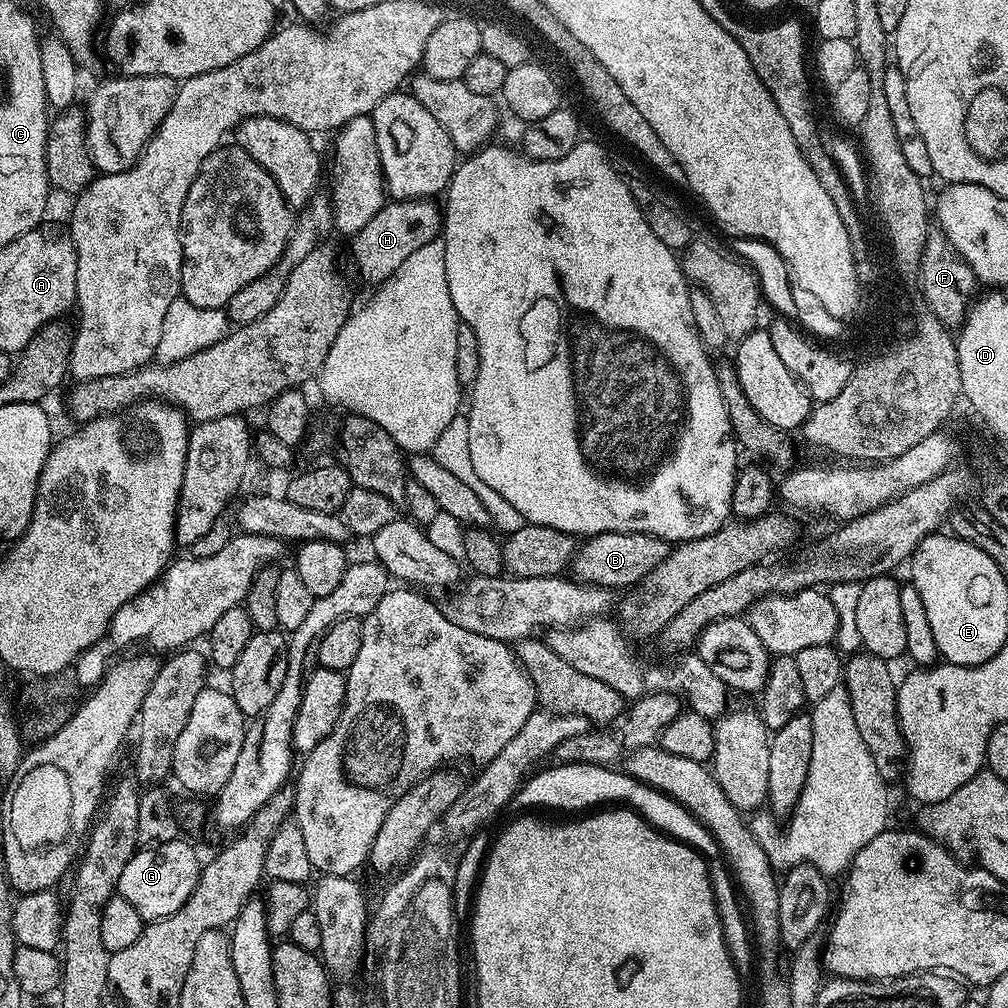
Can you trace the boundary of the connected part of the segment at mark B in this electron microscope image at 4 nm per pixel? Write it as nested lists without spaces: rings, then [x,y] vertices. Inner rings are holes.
[[[603,532],[589,536],[577,547],[570,565],[571,579],[577,584],[593,584],[599,588],[617,590],[639,585],[667,558],[669,541],[654,534],[637,532]]]

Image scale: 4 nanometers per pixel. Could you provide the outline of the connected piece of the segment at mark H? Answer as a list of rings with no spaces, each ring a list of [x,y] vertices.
[[[435,199],[426,200],[392,200],[385,203],[382,210],[378,210],[378,214],[374,214],[374,218],[370,218],[370,222],[366,222],[366,226],[362,226],[362,230],[358,230],[358,234],[351,237],[352,244],[352,264],[356,267],[356,272],[371,286],[379,286],[385,280],[391,278],[394,270],[398,270],[398,266],[402,266],[402,262],[406,262],[406,258],[410,258],[410,254],[414,254],[414,250],[419,250],[422,246],[426,246],[426,242],[437,239],[442,232],[442,208]]]

